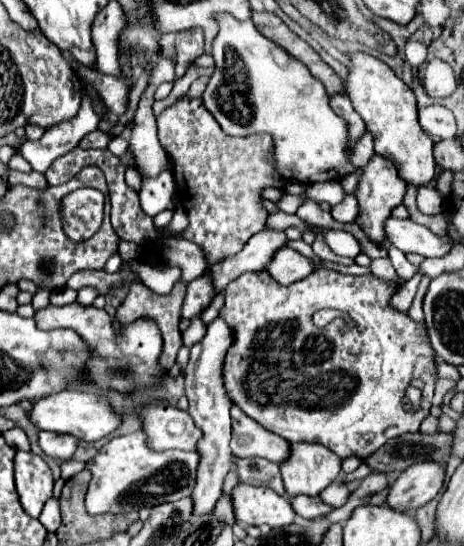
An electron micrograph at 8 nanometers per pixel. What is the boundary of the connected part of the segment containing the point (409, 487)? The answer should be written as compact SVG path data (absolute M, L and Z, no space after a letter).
M419 462L399 474L387 498L389 506L409 510L413 514L419 506L433 500L445 482L445 466L441 462Z

